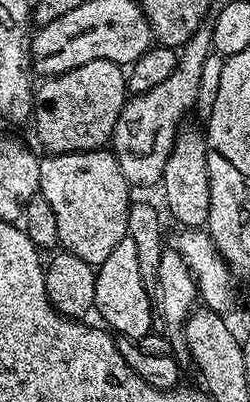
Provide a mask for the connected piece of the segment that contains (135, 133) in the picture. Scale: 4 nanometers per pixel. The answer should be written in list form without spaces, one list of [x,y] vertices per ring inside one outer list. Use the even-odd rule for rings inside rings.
[[[211,24],[200,25],[182,46],[176,62],[174,75],[163,83],[158,83],[145,93],[129,96],[118,115],[118,123],[114,123],[114,131],[110,148],[118,159],[118,167],[122,167],[122,175],[126,175],[129,186],[152,185],[161,180],[166,167],[166,159],[170,159],[170,151],[176,142],[176,135],[182,128],[184,116],[188,108],[193,108],[198,99],[198,83],[202,83],[202,67],[213,52]]]

